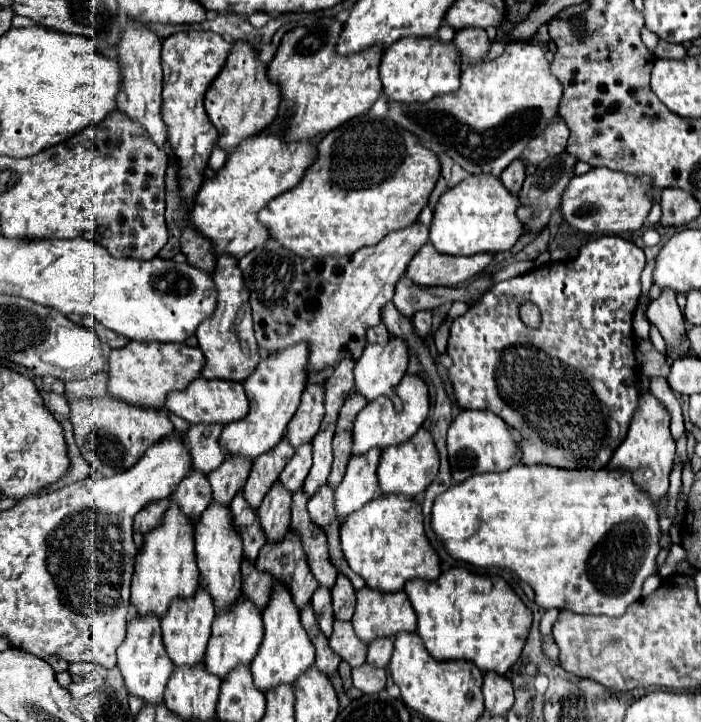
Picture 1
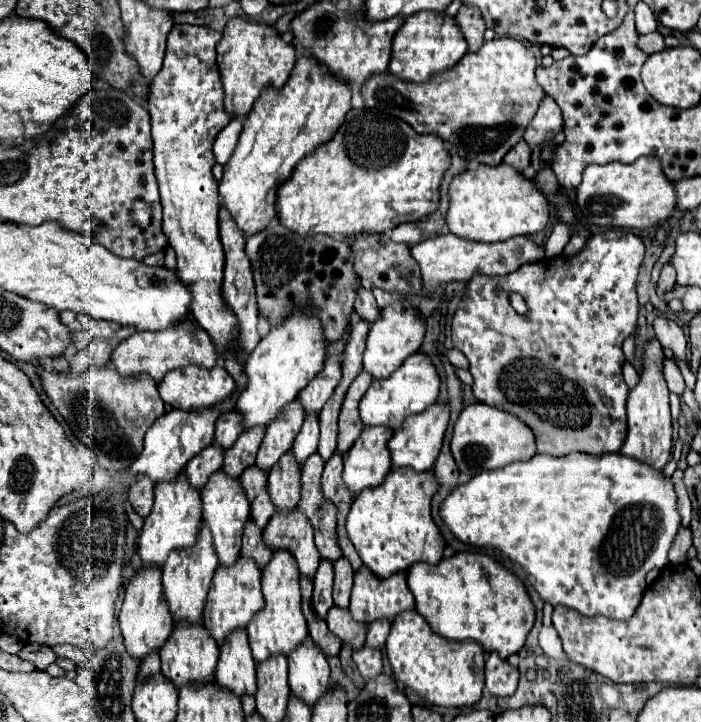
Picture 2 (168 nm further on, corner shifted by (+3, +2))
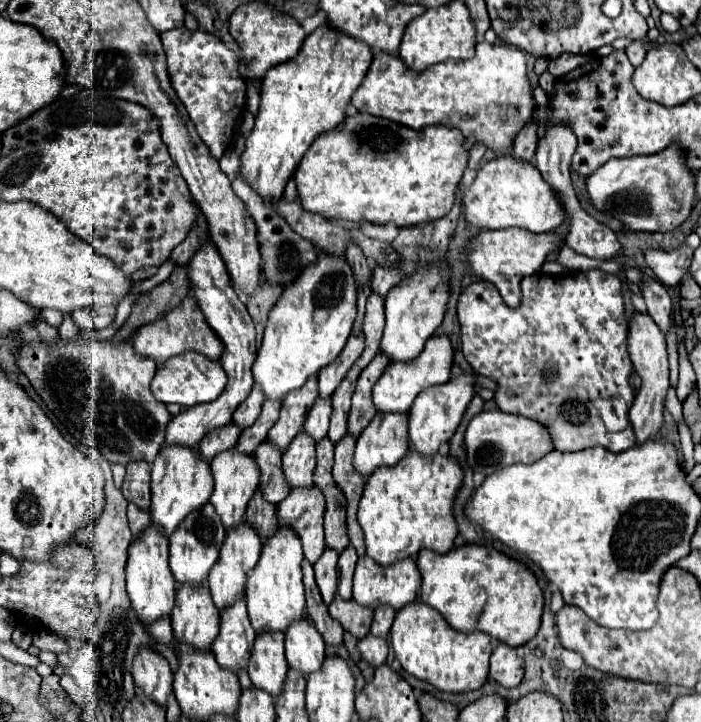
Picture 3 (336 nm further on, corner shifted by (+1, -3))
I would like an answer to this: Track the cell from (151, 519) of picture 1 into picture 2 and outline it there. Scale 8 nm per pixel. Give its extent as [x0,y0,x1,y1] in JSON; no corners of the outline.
[128,476,154,518]

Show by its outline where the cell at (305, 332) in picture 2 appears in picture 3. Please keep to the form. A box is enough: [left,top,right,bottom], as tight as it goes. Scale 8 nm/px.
[252,251,356,399]

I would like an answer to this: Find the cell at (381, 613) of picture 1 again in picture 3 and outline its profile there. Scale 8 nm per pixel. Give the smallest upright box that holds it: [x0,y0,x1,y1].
[352,555,422,609]

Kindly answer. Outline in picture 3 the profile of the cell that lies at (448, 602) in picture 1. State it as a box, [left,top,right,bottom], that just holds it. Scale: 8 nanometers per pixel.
[418,545,544,647]

